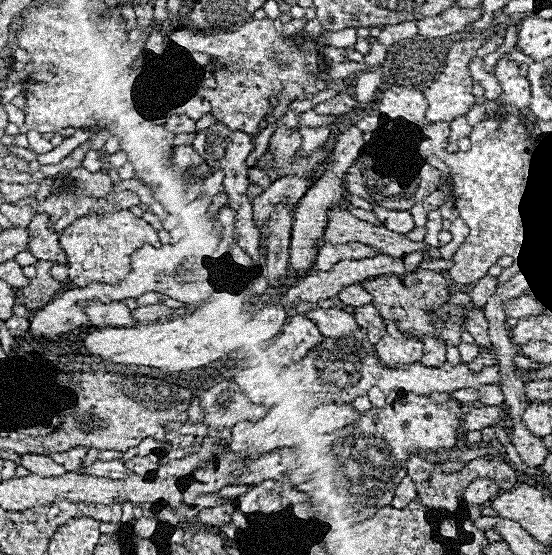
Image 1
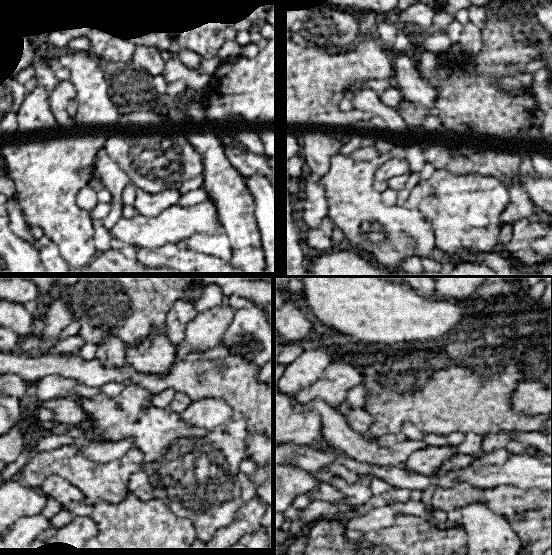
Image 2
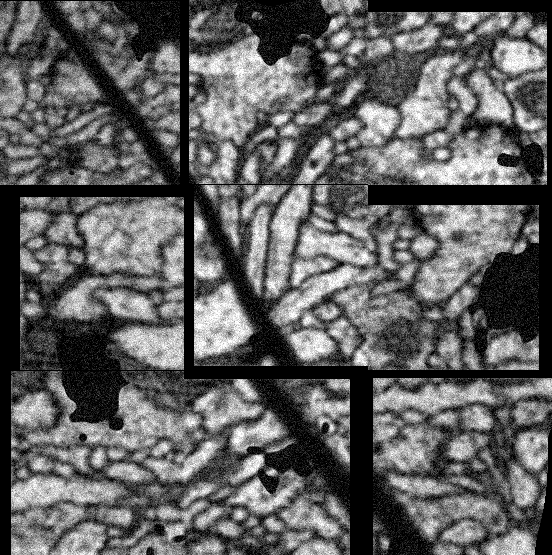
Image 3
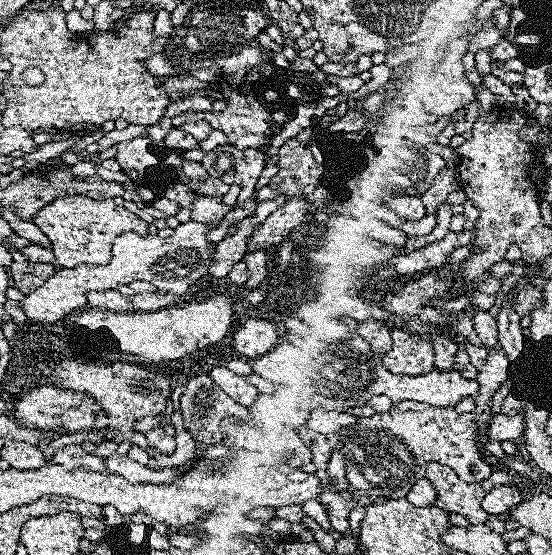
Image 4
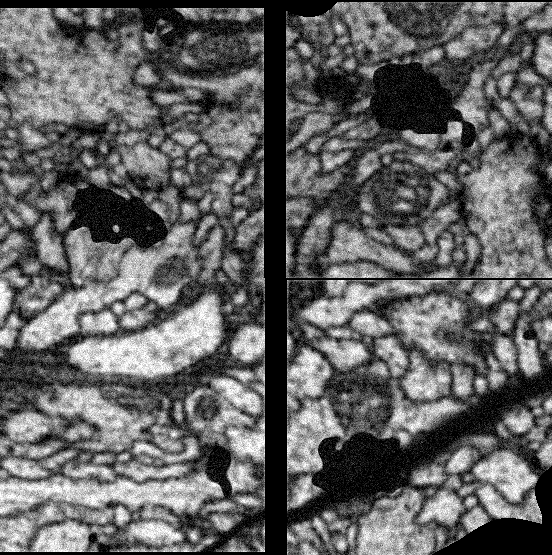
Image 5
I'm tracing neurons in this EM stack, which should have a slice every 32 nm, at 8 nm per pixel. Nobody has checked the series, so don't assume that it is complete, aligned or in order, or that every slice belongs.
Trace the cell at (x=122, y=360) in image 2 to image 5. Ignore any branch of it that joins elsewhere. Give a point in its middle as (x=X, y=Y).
(x=462, y=378)

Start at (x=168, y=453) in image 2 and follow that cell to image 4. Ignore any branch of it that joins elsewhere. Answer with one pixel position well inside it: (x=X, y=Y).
(x=384, y=451)

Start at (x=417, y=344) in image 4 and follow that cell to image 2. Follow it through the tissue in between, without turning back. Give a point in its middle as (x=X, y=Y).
(x=154, y=357)

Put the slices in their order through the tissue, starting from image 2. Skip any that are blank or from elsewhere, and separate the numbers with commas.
2, 3, 1, 5, 4

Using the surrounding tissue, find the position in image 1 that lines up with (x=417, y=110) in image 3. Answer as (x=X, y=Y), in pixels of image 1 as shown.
(x=444, y=94)

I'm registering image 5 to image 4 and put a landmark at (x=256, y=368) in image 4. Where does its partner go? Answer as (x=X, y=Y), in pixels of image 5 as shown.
(x=256, y=375)

